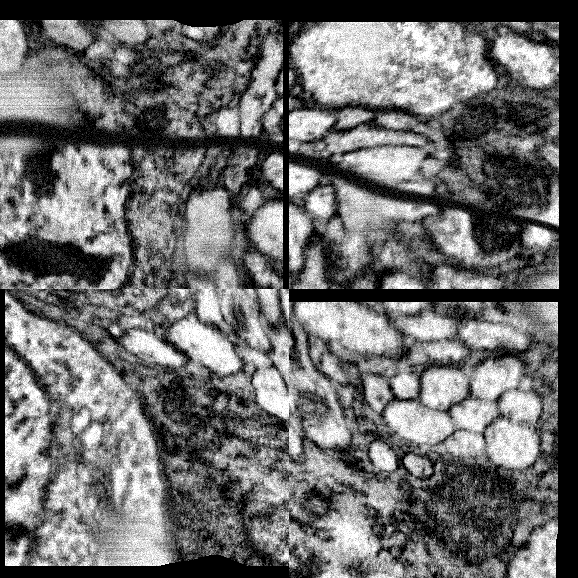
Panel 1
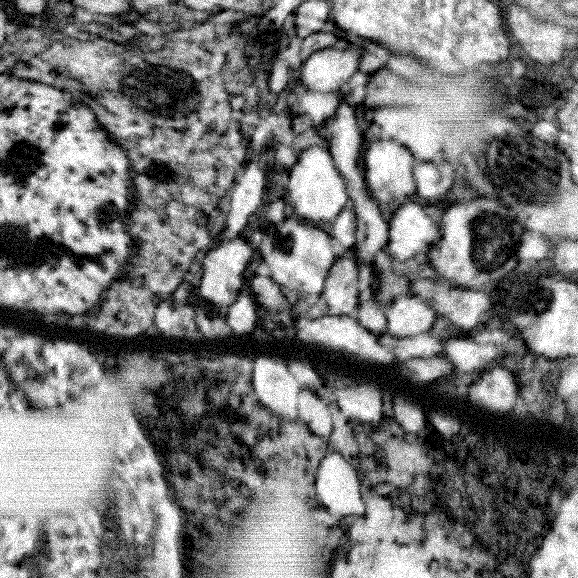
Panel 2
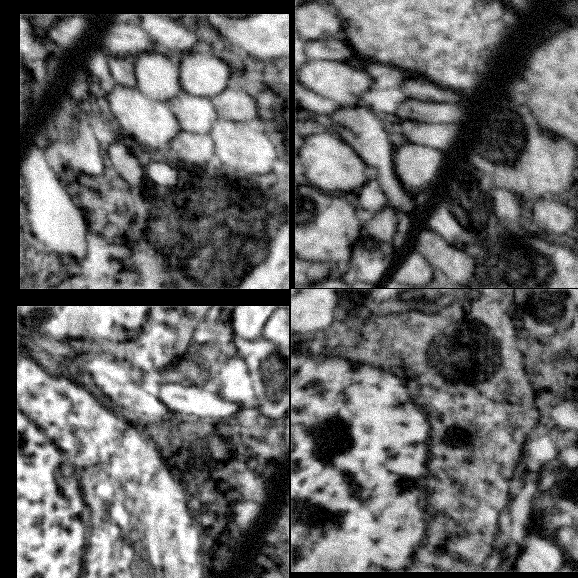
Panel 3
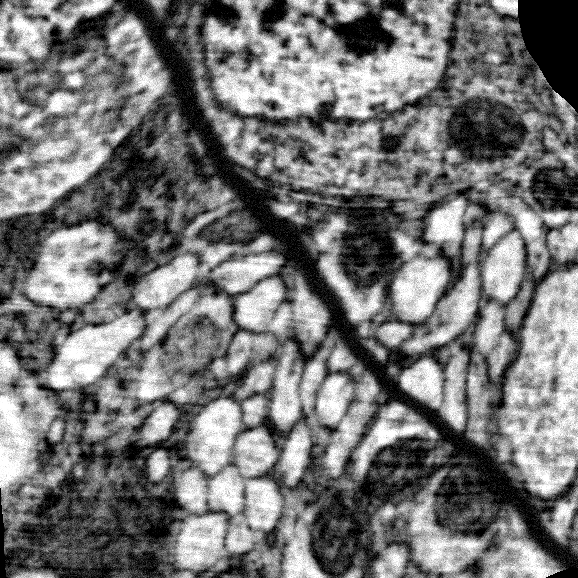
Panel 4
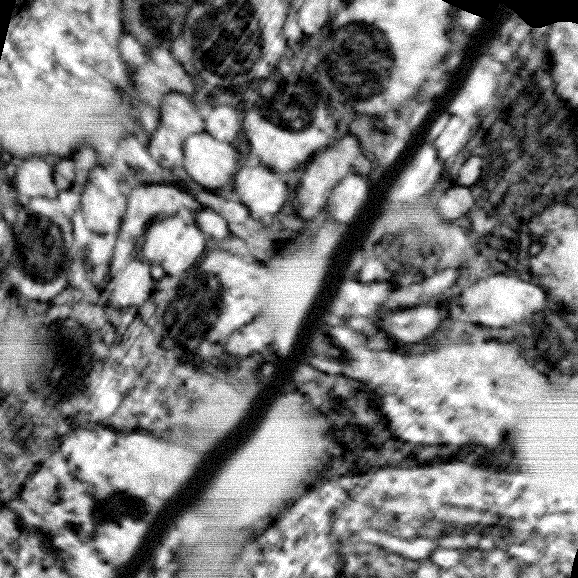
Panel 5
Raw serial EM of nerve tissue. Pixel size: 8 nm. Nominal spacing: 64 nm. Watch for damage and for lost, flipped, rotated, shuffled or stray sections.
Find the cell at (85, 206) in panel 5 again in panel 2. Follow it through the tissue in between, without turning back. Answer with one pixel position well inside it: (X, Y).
(326, 69)

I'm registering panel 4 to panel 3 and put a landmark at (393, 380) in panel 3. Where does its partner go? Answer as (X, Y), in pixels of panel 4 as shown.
(438, 78)

